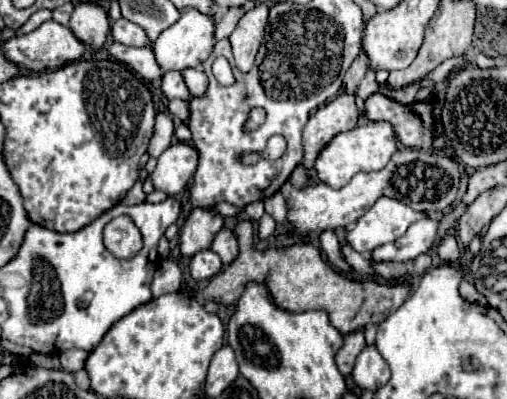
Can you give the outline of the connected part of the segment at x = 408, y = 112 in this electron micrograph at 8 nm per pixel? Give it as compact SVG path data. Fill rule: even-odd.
M373 94L365 100L365 118L367 120L387 120L395 126L397 138L405 148L431 148L433 142L433 102L427 106L427 118L425 124L419 118L419 114L413 112L413 106L403 106L395 102L393 98L387 98L383 94Z

